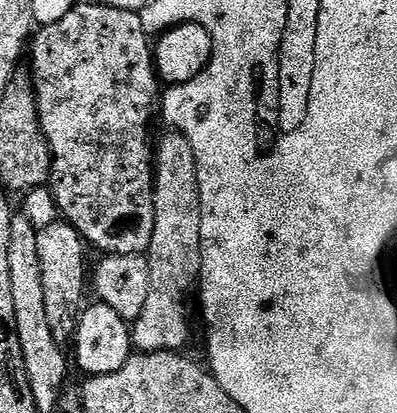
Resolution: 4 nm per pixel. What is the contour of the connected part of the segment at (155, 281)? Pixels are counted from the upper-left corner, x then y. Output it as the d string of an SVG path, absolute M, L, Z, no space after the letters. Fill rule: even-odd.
M168 131L163 141L158 141L153 152L153 171L155 173L155 225L153 238L147 247L146 258L151 271L149 298L145 298L145 310L133 322L131 328L132 345L139 352L178 352L191 340L191 320L187 317L187 295L199 283L201 270L201 214L199 213L199 183L197 182L197 162L193 146L181 133Z

